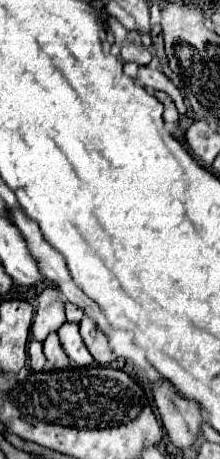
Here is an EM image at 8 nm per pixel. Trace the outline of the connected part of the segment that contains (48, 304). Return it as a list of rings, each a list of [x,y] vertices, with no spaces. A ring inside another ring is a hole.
[[[47,287],[39,293],[39,305],[35,311],[31,333],[37,341],[45,341],[45,337],[57,331],[65,323],[63,301],[59,299],[57,287]]]

